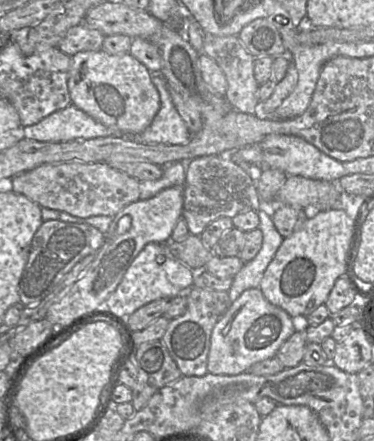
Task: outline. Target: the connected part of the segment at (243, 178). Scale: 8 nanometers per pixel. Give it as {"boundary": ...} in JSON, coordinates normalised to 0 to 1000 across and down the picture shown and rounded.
{"boundary":[[[626,342],[524,356],[503,374],[489,426],[487,494],[516,533],[535,533],[559,506],[588,492],[623,494],[639,483],[690,478],[695,472],[682,397],[660,379],[620,365],[612,358],[618,345]]]}

